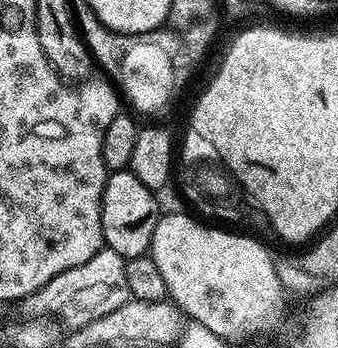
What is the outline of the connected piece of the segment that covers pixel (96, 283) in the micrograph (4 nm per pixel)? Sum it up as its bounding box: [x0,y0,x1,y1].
[33,246,132,329]

